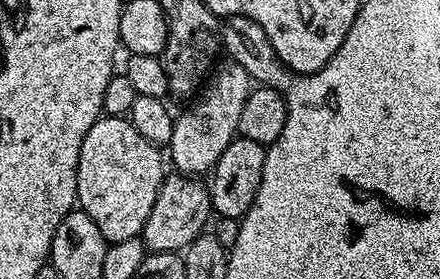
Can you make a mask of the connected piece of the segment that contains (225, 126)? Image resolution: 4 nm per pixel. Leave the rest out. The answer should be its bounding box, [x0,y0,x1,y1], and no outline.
[168,62,252,176]

